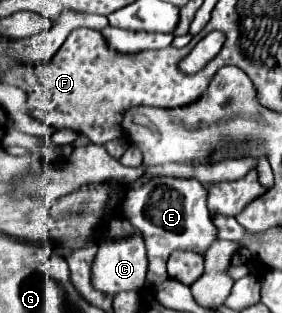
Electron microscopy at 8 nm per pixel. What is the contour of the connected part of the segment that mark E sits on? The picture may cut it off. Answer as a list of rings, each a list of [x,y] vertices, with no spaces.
[[[156,177],[148,181],[142,189],[126,193],[122,203],[124,217],[144,235],[148,249],[148,281],[146,287],[160,285],[168,279],[166,261],[172,251],[194,251],[204,255],[216,241],[216,227],[208,215],[206,207],[206,187],[196,179],[178,177]]]

